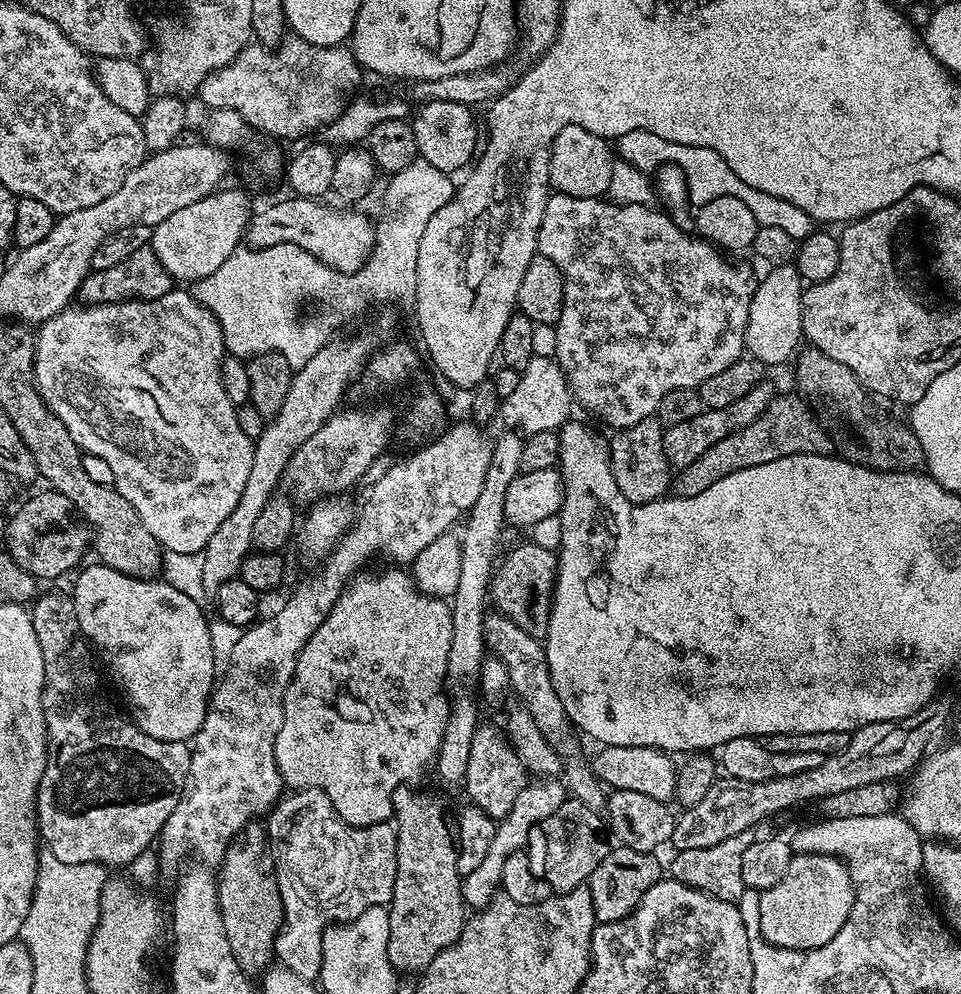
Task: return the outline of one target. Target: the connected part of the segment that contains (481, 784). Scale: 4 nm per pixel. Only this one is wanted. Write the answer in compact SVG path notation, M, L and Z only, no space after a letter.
M481 723L473 734L473 742L470 745L469 765L462 788L468 791L467 799L476 804L494 821L503 820L510 810L518 802L518 798L524 793L526 787L526 769L523 760L512 747L507 735L490 725Z

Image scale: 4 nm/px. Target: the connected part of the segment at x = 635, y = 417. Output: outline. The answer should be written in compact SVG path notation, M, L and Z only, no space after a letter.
M556 192L549 195L546 214L542 214L542 226L538 230L536 246L539 255L550 258L564 276L564 305L562 314L554 326L556 332L554 359L564 372L573 401L579 407L581 404L586 411L593 412L602 423L609 424L612 428L620 428L619 430L626 430L638 422L655 417L662 398L666 398L670 390L699 389L700 384L706 382L706 378L718 374L718 370L726 370L726 366L730 366L745 355L747 319L750 318L751 300L758 285L758 276L755 276L746 265L731 264L728 261L731 259L715 244L709 244L707 240L700 239L699 235L691 231L683 232L680 229L683 227L667 211L655 212L655 210L655 207L649 205L616 205L604 198L568 196L564 192Z

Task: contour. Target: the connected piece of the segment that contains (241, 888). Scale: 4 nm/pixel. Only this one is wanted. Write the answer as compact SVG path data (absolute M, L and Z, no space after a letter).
M253 822L244 829L242 839L233 843L222 857L221 864L224 865L218 873L218 923L226 930L226 942L230 942L234 958L248 974L263 973L273 963L276 936L284 927L282 894L276 885L276 877L260 873L260 859L266 856L266 832L258 824Z

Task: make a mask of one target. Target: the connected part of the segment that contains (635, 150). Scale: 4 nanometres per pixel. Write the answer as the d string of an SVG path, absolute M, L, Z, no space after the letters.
M630 130L630 134L622 134L615 141L614 148L619 159L647 174L655 173L666 164L677 164L684 172L688 183L688 197L693 205L699 206L706 202L714 202L714 198L733 196L742 198L742 202L750 206L750 211L754 213L754 218L762 228L775 226L777 230L786 230L786 234L790 234L790 238L797 242L804 240L814 230L814 222L810 214L806 214L806 210L798 210L794 202L786 202L782 198L774 198L774 194L754 190L754 186L746 186L746 182L742 182L742 178L738 178L738 174L730 170L722 154L714 150L702 146L671 144L666 138L658 138L658 134L646 130Z

